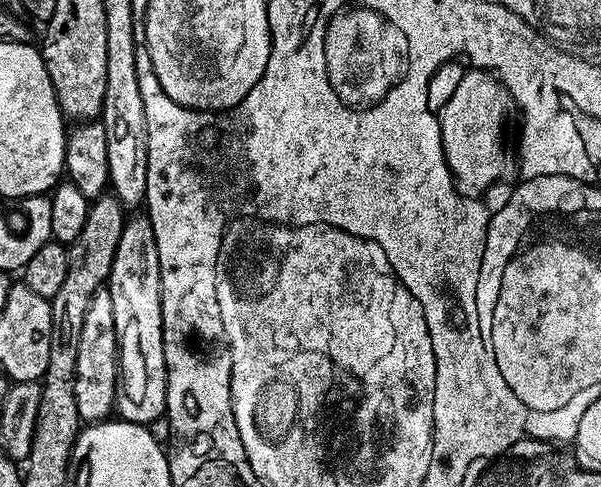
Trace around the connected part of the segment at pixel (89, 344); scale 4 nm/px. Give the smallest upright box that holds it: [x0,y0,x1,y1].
[74,287,120,422]

